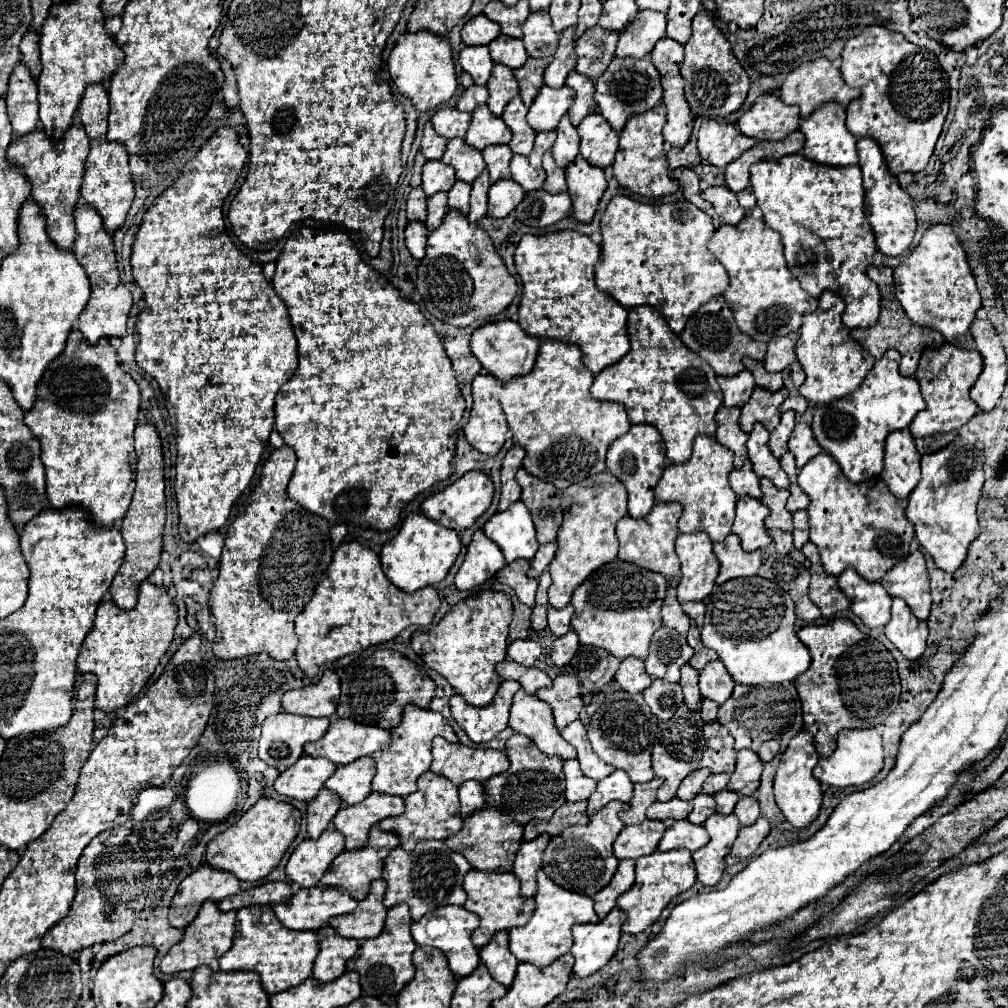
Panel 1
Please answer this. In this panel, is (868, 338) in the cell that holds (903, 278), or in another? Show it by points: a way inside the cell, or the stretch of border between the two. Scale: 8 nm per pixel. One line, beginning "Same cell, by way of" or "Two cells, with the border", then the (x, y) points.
Two cells, with the border (893, 270), (896, 299), (900, 302), (906, 315), (918, 325), (928, 326), (932, 329), (936, 328), (937, 332), (942, 333), (945, 342)

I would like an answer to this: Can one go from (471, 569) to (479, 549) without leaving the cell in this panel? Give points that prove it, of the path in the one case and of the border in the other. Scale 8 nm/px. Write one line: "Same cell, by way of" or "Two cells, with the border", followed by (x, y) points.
Same cell, by way of (487, 552)

